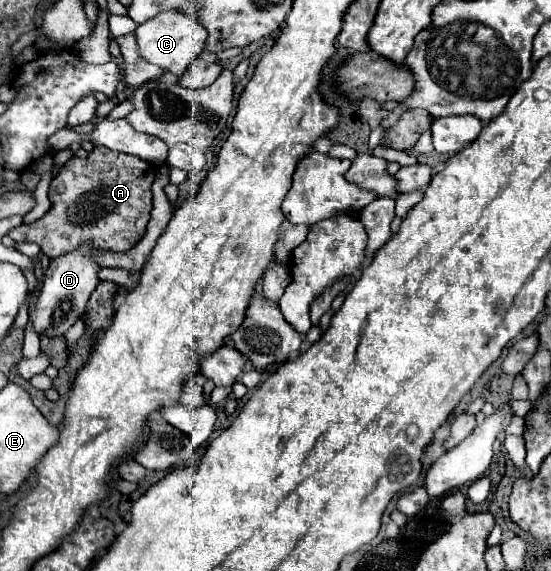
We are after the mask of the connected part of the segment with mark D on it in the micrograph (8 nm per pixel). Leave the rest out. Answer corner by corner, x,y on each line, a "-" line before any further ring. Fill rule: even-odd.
87,242
87,244
81,244
77,250
51,260
45,272
45,282
37,298
35,310
29,316
31,328
37,334
47,336
47,338
57,338
63,332
67,332
75,324
75,320
85,312
87,300
99,284
97,272
101,266
93,260
93,254
95,254
95,248
91,246
91,242

